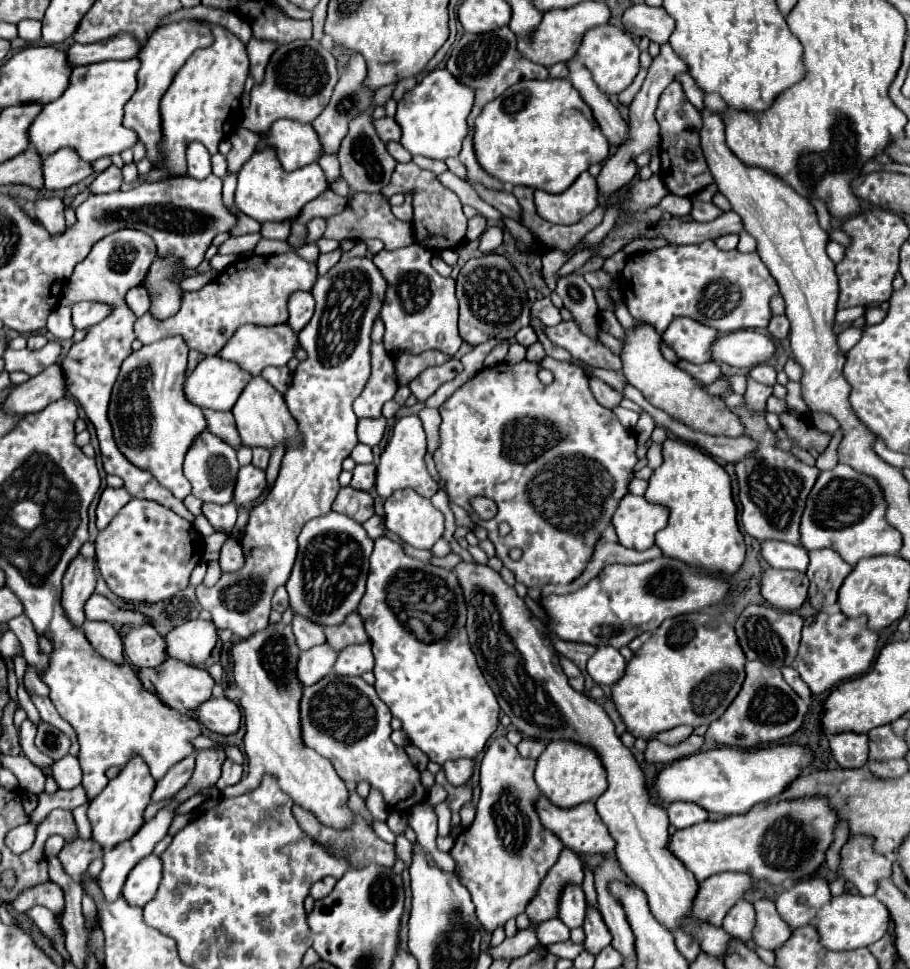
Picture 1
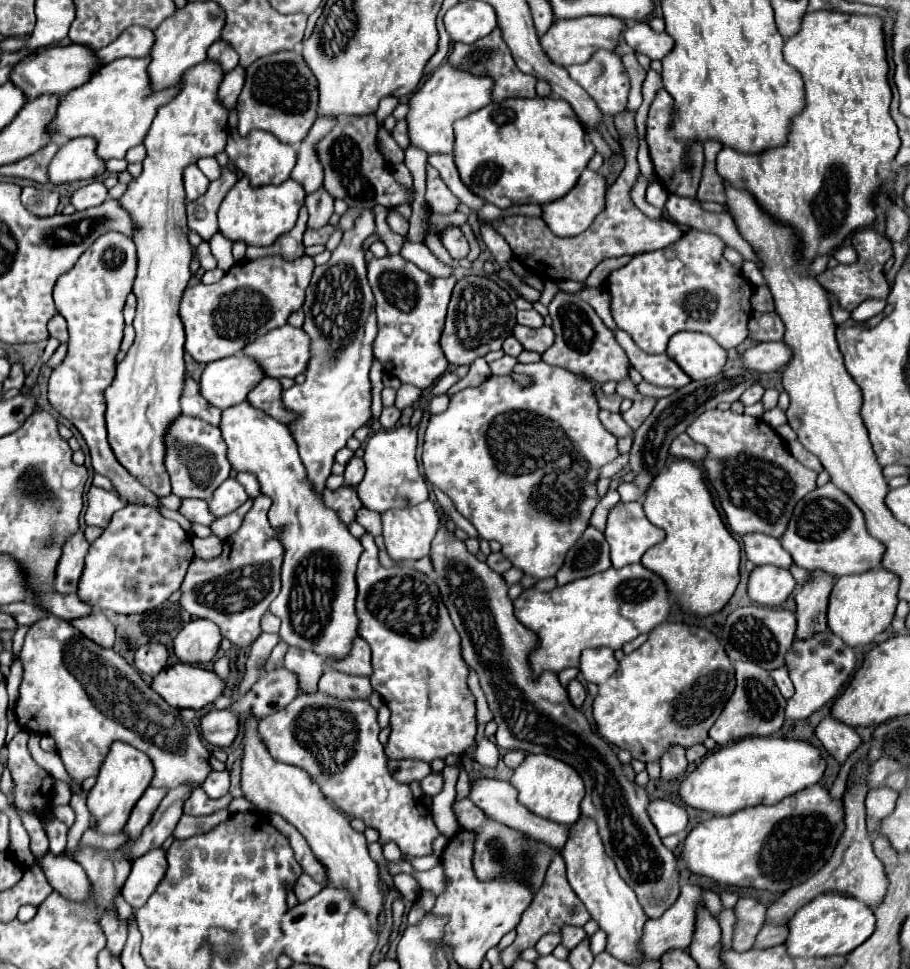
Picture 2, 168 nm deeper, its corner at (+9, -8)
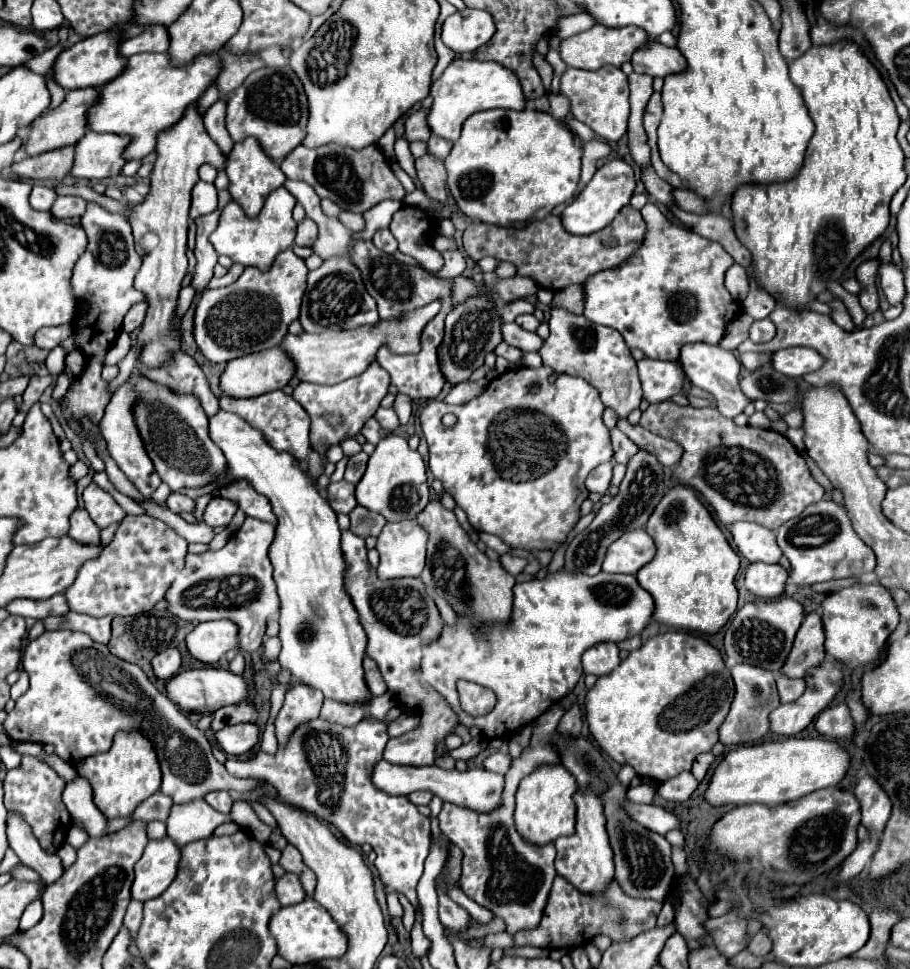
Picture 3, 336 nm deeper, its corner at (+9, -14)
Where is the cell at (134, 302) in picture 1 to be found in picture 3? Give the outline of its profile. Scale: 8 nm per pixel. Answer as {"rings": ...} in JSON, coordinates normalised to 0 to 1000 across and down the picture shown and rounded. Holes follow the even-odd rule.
{"rings":[[[151,312],[144,316],[144,320],[140,322],[137,330],[135,330],[135,341],[137,343],[146,343],[155,336],[157,328],[159,328],[159,320],[162,320],[162,314],[159,312]]]}

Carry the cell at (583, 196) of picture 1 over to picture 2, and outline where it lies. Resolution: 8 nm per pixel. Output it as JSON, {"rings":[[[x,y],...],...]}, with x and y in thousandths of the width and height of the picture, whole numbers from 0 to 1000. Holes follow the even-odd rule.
{"rings":[[[643,175],[638,180],[636,188],[627,194],[625,200],[621,200],[619,204],[597,213],[597,227],[601,229],[601,233],[612,244],[634,244],[634,241],[643,239],[652,231],[656,221],[663,219],[663,215],[665,215],[665,200],[667,200],[667,186],[665,186],[665,182],[660,182],[658,178],[652,178],[652,175]]]}

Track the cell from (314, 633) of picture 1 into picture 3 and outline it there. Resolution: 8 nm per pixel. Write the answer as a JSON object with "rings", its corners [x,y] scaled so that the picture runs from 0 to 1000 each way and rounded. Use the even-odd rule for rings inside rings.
{"rings":[[[324,704],[322,710],[313,716],[311,731],[307,733],[307,739],[302,743],[304,764],[313,768],[318,757],[329,747],[348,741],[353,727],[355,727],[355,716],[351,712],[344,712],[340,708],[331,708],[331,704]]]}

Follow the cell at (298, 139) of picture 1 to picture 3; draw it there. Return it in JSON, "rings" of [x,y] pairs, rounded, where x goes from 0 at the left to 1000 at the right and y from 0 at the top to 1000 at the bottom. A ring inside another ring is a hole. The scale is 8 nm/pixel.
{"rings":[[[269,142],[267,147],[260,147],[256,151],[256,155],[249,161],[247,178],[249,178],[252,186],[254,186],[252,198],[254,198],[256,206],[265,211],[265,215],[269,217],[271,223],[282,223],[285,217],[287,217],[287,211],[296,202],[296,198],[311,192],[311,188],[315,186],[313,180],[309,178],[307,169],[287,155],[287,149],[280,142]]]}

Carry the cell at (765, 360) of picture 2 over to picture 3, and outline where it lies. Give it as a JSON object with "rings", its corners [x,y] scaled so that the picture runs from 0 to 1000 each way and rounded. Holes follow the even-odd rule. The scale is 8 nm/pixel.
{"rings":[[[863,359],[854,361],[847,367],[847,376],[854,384],[867,390],[876,390],[887,384],[900,382],[904,378],[904,367],[891,359]]]}

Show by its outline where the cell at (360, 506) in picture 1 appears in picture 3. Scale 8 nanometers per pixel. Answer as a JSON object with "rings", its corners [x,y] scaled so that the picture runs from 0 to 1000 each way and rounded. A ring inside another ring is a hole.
{"rings":[[[375,495],[370,499],[362,499],[362,504],[359,504],[359,518],[362,518],[362,522],[368,528],[384,530],[392,522],[390,502],[379,497],[379,495]]]}

